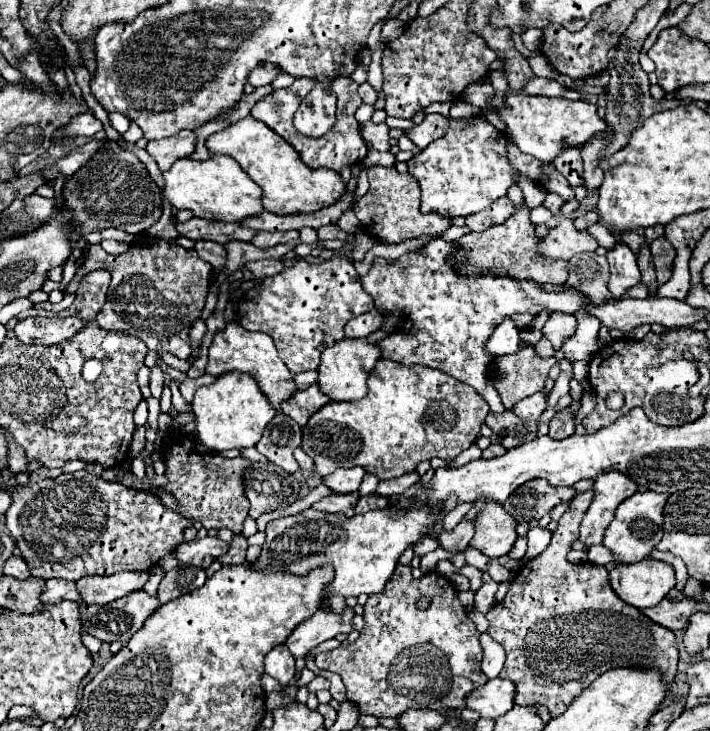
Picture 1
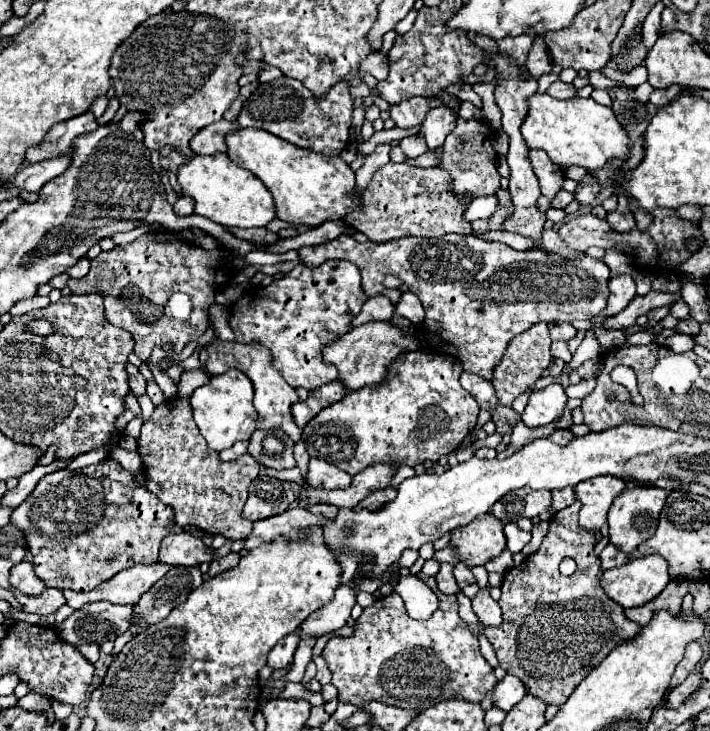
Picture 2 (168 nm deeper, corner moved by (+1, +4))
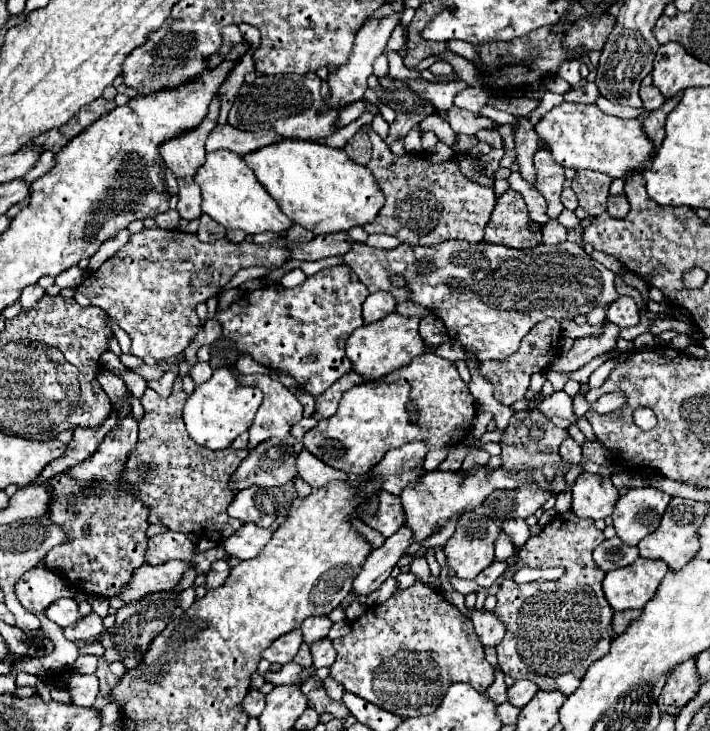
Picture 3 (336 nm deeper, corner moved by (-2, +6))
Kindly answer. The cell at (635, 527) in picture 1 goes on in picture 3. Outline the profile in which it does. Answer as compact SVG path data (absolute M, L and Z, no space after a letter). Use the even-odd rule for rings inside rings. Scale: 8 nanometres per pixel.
M632 488L614 508L614 528L622 542L636 546L646 534L654 532L672 496L656 488Z

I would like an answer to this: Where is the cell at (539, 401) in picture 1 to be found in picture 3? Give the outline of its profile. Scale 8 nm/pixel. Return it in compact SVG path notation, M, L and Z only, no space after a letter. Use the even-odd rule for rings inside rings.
M554 392L538 408L546 414L548 420L552 420L560 428L568 428L578 420L572 410L572 398L566 392Z

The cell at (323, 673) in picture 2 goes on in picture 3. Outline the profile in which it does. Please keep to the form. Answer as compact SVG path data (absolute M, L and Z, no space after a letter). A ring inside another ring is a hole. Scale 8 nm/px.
M322 638L318 642L314 642L310 646L312 650L312 656L314 656L314 666L316 668L322 668L322 666L332 666L334 664L334 658L336 658L336 650L332 646L332 642L328 638Z

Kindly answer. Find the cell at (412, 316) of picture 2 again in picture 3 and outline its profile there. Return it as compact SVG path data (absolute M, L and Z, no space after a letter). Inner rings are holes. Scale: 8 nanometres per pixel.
M428 314L420 320L419 333L429 352L420 354L412 364L398 368L384 380L366 382L344 392L334 416L318 422L316 428L304 434L304 448L332 468L352 476L364 476L382 456L406 442L422 440L430 450L456 446L470 434L470 424L476 414L476 404L468 392L468 384L460 378L450 360L432 351L450 340L442 320Z

